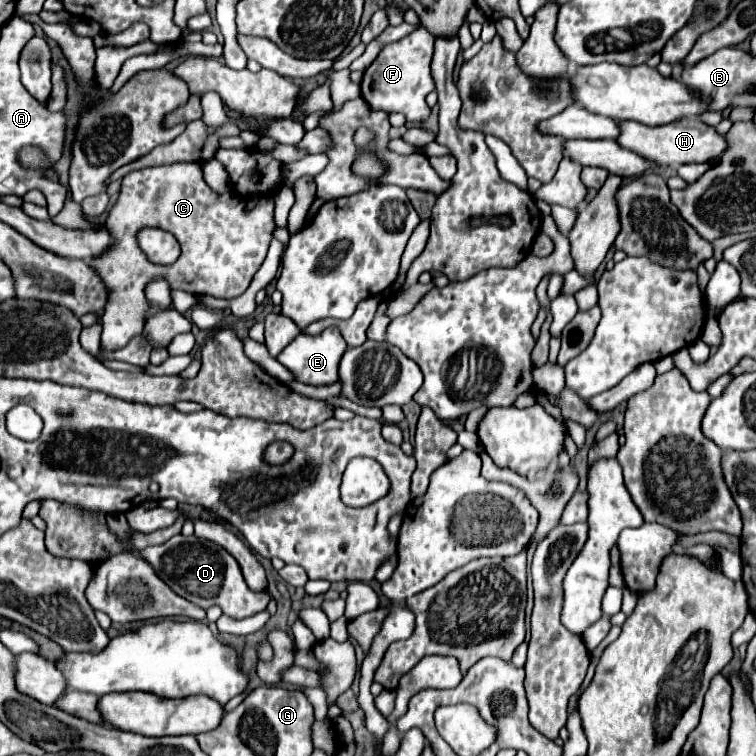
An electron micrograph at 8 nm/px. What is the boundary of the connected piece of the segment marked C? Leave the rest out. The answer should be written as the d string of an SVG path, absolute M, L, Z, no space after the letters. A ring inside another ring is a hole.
M176 163L176 165L160 165L160 167L148 167L140 171L132 171L122 179L122 189L118 201L112 205L108 211L106 219L106 229L110 231L112 245L98 257L90 259L92 269L102 277L106 291L108 291L108 303L102 315L102 349L120 349L124 347L132 337L142 333L146 311L148 311L148 302L144 290L146 285L154 279L166 279L172 289L182 289L192 295L198 293L210 293L220 299L234 299L240 297L254 273L260 269L268 245L272 241L272 229L274 229L274 201L271 195L264 196L255 207L255 212L244 211L244 199L234 197L234 193L224 193L218 195L214 193L204 177L202 169L198 163ZM142 227L158 227L164 231L170 231L180 247L182 255L174 265L152 265L144 253L140 253L140 247L136 245L136 233Z

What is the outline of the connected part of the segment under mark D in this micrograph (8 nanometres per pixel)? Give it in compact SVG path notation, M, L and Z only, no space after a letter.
M176 535L160 547L142 549L140 557L148 565L152 565L152 569L158 573L158 577L174 593L192 601L194 605L200 605L202 609L220 605L224 615L228 615L232 619L244 619L258 611L264 611L270 601L268 593L256 593L256 591L248 589L248 585L240 573L240 565L236 565L236 559L224 547L220 547L212 541L198 539L196 535L192 535L192 537Z

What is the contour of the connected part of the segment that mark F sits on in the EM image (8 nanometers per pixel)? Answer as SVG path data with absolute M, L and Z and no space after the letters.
M422 27L414 29L404 39L382 47L376 61L364 73L362 85L362 99L370 105L372 111L384 113L402 113L410 123L424 123L430 115L430 107L426 105L424 97L434 91L432 75L430 75L430 61L434 53L434 41L428 37L428 31Z

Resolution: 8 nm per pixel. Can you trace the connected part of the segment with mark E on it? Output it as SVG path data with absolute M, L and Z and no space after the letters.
M328 327L320 335L304 335L300 333L276 359L292 373L294 381L306 383L306 385L332 385L338 381L338 363L348 349L344 337L340 335L338 327Z

